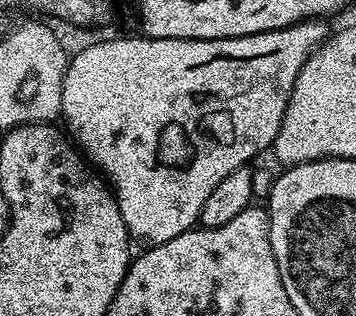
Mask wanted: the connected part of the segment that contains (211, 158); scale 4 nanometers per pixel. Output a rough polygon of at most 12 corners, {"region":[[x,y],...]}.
{"region":[[321,20],[109,38],[60,117],[130,239],[266,153]]}

